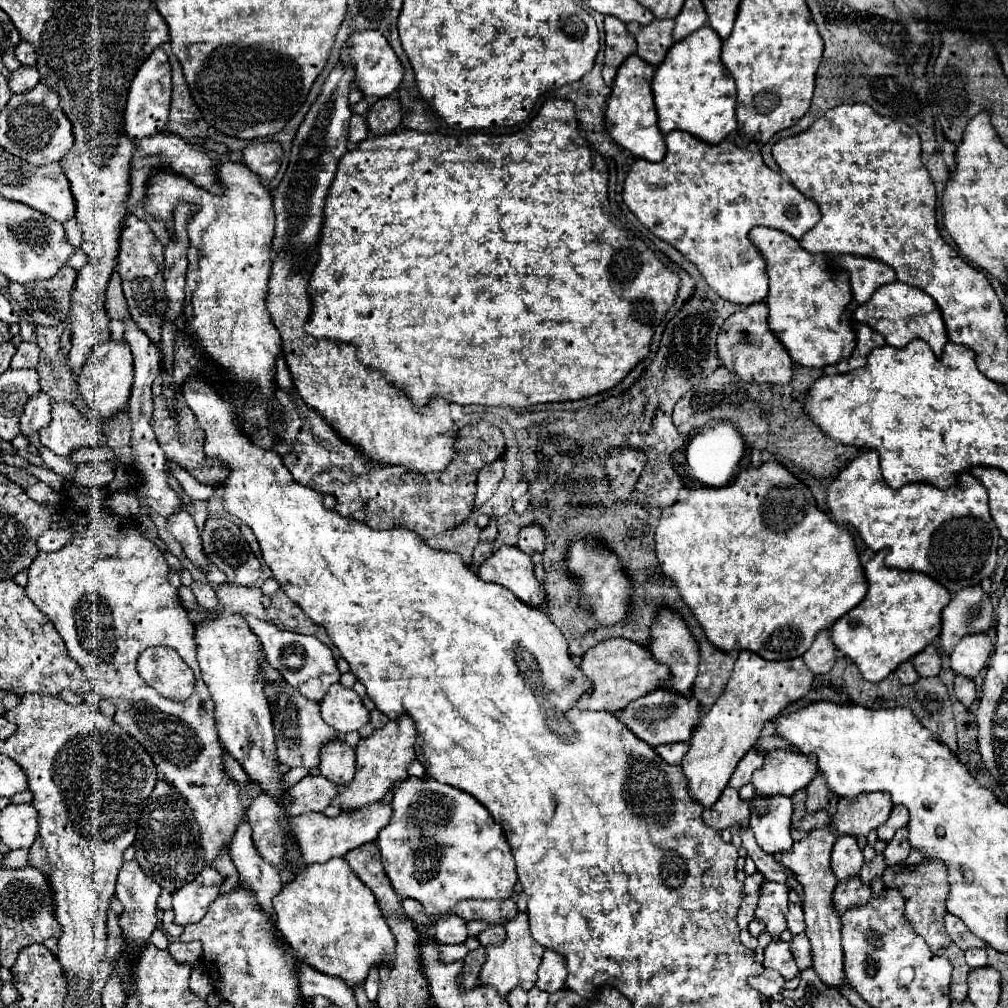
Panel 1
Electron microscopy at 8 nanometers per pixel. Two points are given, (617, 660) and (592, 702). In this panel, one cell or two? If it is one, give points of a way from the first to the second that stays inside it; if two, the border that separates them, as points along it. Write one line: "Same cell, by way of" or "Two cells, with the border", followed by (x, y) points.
Same cell, by way of (607, 684)

